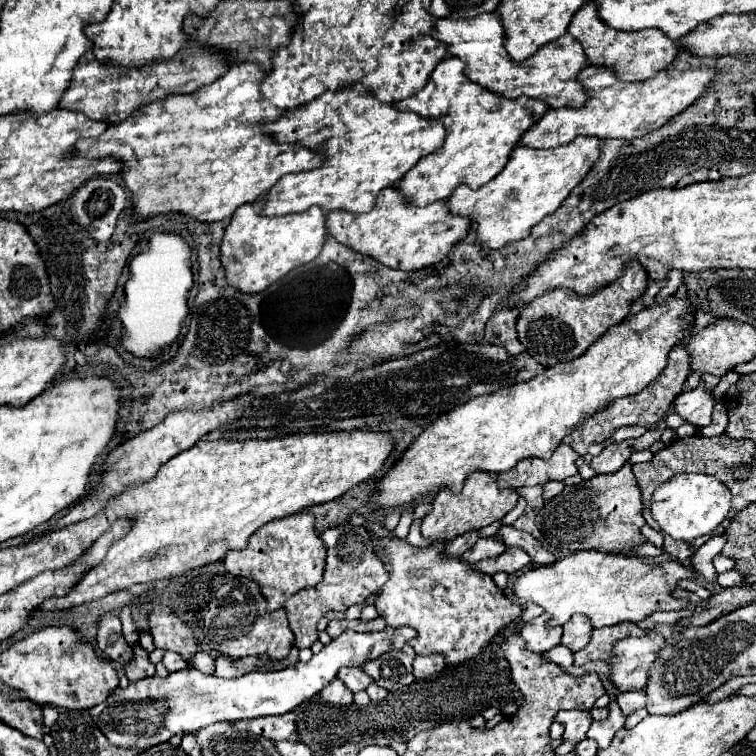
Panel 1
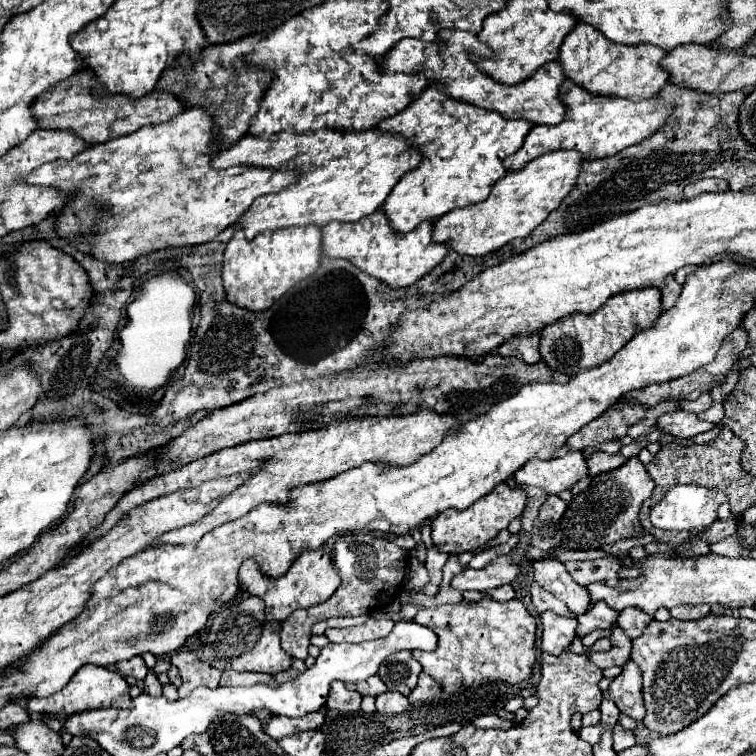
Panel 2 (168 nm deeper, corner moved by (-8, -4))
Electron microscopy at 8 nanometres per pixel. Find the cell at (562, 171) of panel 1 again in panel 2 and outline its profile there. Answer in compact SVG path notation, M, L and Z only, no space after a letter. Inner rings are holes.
M555 150L539 156L537 160L525 164L523 170L509 172L499 182L495 182L485 202L453 210L435 220L431 240L437 244L447 244L457 254L485 256L515 238L529 236L575 186L581 160L583 158L577 154L577 150Z

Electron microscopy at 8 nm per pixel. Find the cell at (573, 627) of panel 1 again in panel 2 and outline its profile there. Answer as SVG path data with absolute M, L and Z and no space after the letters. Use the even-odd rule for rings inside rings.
M597 602L589 612L577 616L577 620L579 620L577 634L579 634L579 638L587 636L595 628L611 628L615 624L617 616L619 616L617 610L613 610L605 602Z

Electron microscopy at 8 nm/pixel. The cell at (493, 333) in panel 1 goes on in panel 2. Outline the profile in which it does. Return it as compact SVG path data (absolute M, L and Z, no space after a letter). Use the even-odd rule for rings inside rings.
M539 334L511 338L509 342L499 346L497 354L501 354L503 358L515 356L515 358L521 358L525 364L535 364L535 362L541 360L541 354L539 354Z

